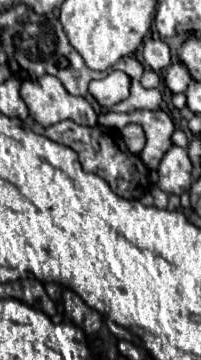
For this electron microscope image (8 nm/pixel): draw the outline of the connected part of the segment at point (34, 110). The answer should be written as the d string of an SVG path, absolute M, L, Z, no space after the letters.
M45 74L39 80L25 80L21 84L21 98L30 116L45 128L61 120L73 120L83 126L97 124L97 114L91 104L81 96L71 96L55 76Z

